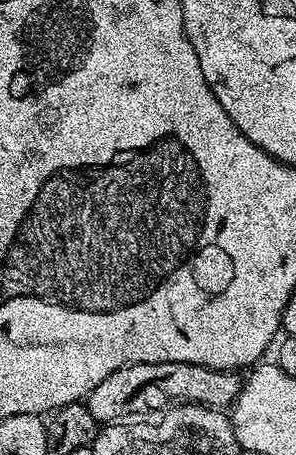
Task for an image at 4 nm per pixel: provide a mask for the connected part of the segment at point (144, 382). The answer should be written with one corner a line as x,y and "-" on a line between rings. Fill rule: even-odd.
184,362
125,364
120,370
112,370
100,386
92,389
84,398
84,403
92,418
105,426
139,414
154,414
177,403
203,404
206,408
226,410
238,399
243,383
243,377
237,371
225,372

